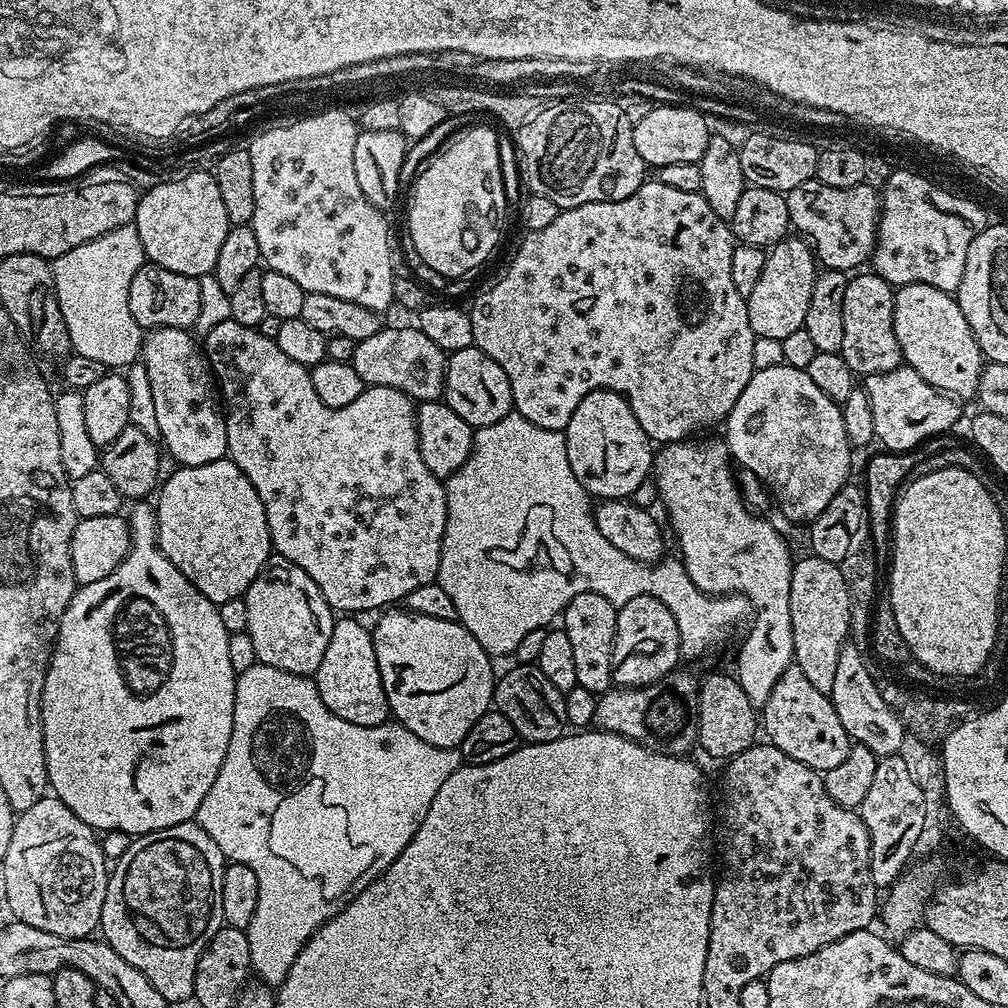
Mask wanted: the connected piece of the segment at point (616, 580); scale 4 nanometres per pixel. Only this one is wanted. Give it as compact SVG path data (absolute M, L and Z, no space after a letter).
M515 410L509 412L506 418L494 422L490 426L475 429L472 437L472 452L466 458L464 465L453 476L447 477L444 493L448 503L448 517L446 518L446 530L442 538L438 583L442 586L442 590L446 590L446 594L450 594L450 602L454 602L456 620L470 634L474 634L474 638L487 650L489 657L508 656L511 652L518 651L520 643L531 632L537 631L536 633L539 633L541 630L547 629L551 625L548 623L555 616L557 619L573 598L578 594L586 594L587 592L602 594L606 598L606 602L617 606L630 602L630 598L638 598L639 596L658 598L658 602L662 602L666 606L666 610L670 610L670 614L674 614L674 622L678 626L678 634L680 635L681 657L688 659L689 656L692 660L706 655L707 652L714 651L715 648L722 647L731 638L732 631L747 616L749 619L750 605L746 597L735 594L731 596L709 596L708 593L698 590L698 586L690 580L690 574L686 574L683 560L665 558L655 564L643 564L634 558L630 558L630 554L622 554L622 550L617 550L614 546L610 546L610 542L606 542L606 538L602 538L602 534L596 525L593 497L589 496L582 486L582 482L578 482L578 478L574 478L574 470L570 470L570 458L566 454L566 442L564 441L563 432L555 432L554 430L546 430L542 426L534 426L526 417L521 416Z

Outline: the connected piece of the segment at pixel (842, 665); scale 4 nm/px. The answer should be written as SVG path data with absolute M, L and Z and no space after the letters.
M848 642L838 654L838 670L834 673L834 686L830 693L832 705L838 714L838 722L842 722L846 734L855 743L866 746L877 758L895 756L906 741L906 729L886 698L882 698L880 684L872 677L859 651L863 652L855 643Z

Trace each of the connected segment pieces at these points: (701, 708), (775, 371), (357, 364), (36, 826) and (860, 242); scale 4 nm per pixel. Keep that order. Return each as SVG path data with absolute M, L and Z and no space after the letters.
M712 672L705 680L699 681L698 687L698 741L699 751L713 756L719 762L733 760L758 740L758 710L750 706L746 690L736 680L735 675L724 672Z
M783 362L769 368L757 367L750 382L746 382L746 390L738 394L738 402L734 402L730 410L726 427L722 439L728 446L728 455L741 469L753 472L767 485L781 514L796 524L815 520L826 506L830 506L830 498L849 483L854 449L848 440L846 426L842 426L840 405L826 398L803 368L791 368Z
M381 327L380 331L370 334L370 338L355 341L350 363L354 370L358 370L358 378L362 378L365 386L390 386L405 392L413 401L439 400L444 395L444 366L446 354L426 334L422 334L419 327L388 328Z
M55 794L42 797L30 810L19 813L14 826L14 834L10 834L10 847L6 850L6 858L2 861L4 868L4 896L8 899L8 908L15 919L26 922L26 926L35 926L38 930L46 930L46 934L58 934L67 940L82 940L91 937L99 929L102 918L102 902L106 902L106 886L110 875L109 861L104 861L104 852L100 849L100 844L96 841L97 833L70 806L66 806Z
M813 178L787 192L791 227L801 237L811 241L819 263L827 271L848 274L853 270L863 269L871 261L872 252L876 248L876 230L880 226L880 192L872 189L870 185L871 183L865 182L858 186L839 188L826 186L822 181Z

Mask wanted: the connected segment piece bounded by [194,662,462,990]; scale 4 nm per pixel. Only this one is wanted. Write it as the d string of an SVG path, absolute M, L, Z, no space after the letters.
M259 662L254 666L250 666L250 670L246 670L237 675L236 689L234 690L234 730L230 734L230 746L226 750L226 758L222 762L222 770L218 770L218 778L214 778L214 786L210 786L209 792L206 793L206 798L202 798L202 806L198 806L194 820L195 823L200 825L202 830L206 830L206 834L210 834L210 838L214 838L214 846L218 846L218 850L222 850L225 861L241 864L242 866L250 866L250 870L254 870L254 874L258 878L258 906L254 910L254 918L246 931L248 941L250 942L252 972L259 983L267 984L268 987L273 990L280 987L280 984L286 978L286 974L290 970L290 966L294 966L294 958L298 958L302 946L307 944L312 935L316 933L326 921L337 916L337 914L348 905L348 901L351 900L352 897L358 895L362 890L366 890L366 886L373 884L376 878L381 876L381 874L390 867L394 862L394 858L398 858L398 854L402 854L402 850L406 850L410 838L414 838L414 834L418 834L418 826L422 826L422 818L426 818L426 810L430 810L430 802L434 802L434 794L438 794L438 790L442 787L442 782L446 782L446 778L450 778L450 774L454 774L454 770L458 770L461 767L462 761L459 748L430 746L430 742L422 742L422 738L418 738L418 734L406 730L402 725L395 722L379 724L378 726L354 726L354 722L346 722L346 718L338 718L338 714L334 714L328 709L326 702L322 702L313 677L290 674L286 670L278 670L278 666L266 666Z

